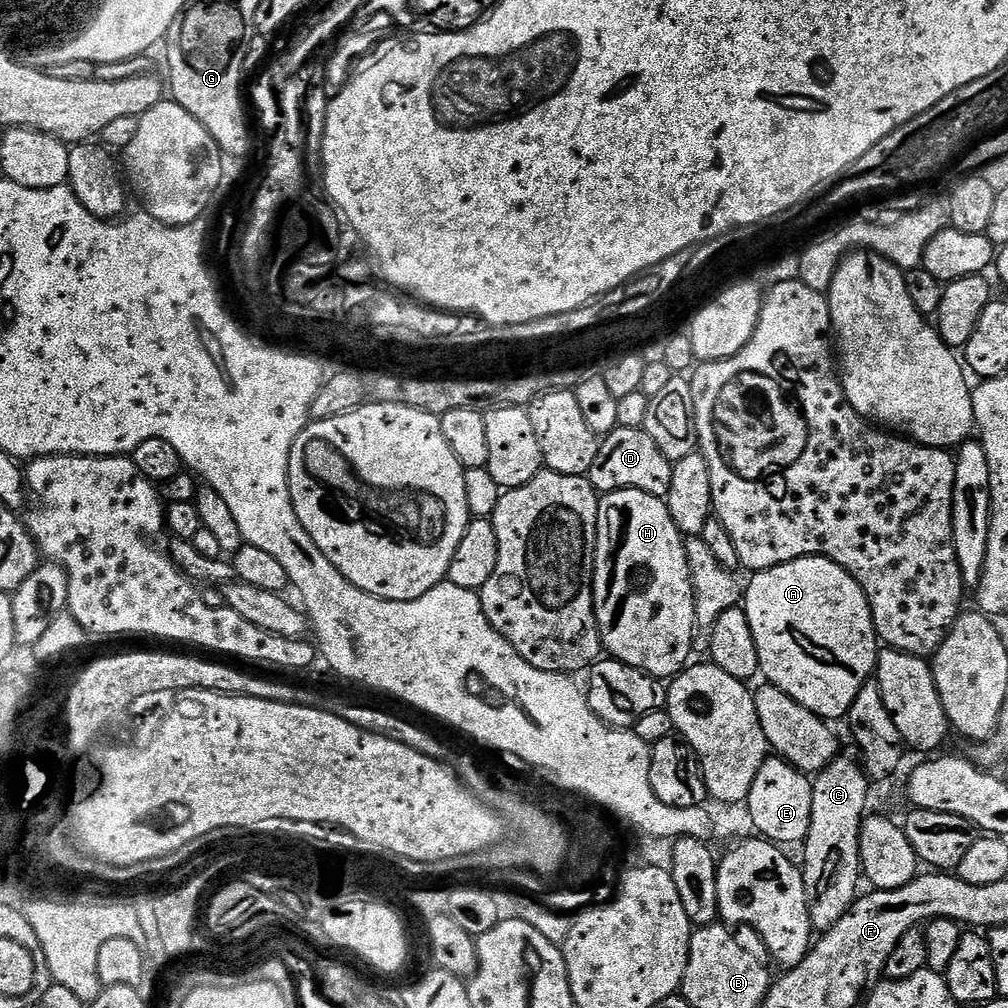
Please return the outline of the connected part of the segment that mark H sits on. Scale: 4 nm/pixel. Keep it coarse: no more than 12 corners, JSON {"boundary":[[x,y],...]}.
{"boundary":[[599,497],[592,608],[603,651],[664,682],[696,599],[667,503]]}

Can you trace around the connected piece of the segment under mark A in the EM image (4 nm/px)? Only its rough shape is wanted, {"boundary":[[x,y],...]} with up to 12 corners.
{"boundary":[[824,556],[757,572],[763,679],[825,722],[873,679],[862,586]]}

